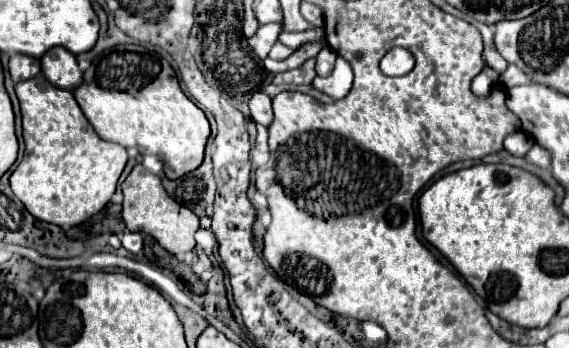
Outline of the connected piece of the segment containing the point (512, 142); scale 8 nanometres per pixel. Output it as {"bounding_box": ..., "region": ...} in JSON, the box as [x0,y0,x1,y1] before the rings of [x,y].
{"bounding_box":[503,132,535,158],"region":[[[515,132],[515,134],[511,134],[511,136],[505,138],[503,148],[505,148],[509,154],[521,158],[521,156],[525,156],[525,154],[531,150],[533,144],[535,144],[533,138],[529,138],[529,136],[523,134],[523,132]]]}

